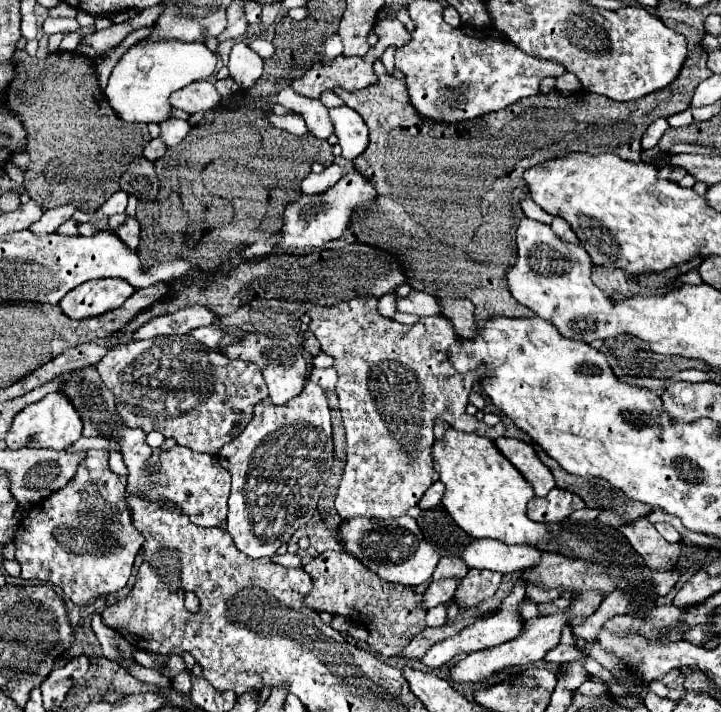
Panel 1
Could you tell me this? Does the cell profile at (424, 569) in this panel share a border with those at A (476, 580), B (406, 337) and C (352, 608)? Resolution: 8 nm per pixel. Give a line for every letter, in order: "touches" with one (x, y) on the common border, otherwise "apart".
A: apart
B: touches (374, 518)
C: touches (373, 570)

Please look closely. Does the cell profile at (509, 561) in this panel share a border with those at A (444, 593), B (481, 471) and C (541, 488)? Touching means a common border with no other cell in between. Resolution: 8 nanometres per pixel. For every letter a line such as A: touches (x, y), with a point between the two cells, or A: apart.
A: apart
B: touches (504, 541)
C: apart

